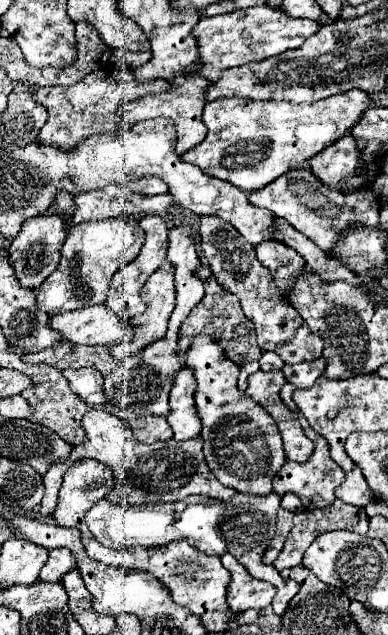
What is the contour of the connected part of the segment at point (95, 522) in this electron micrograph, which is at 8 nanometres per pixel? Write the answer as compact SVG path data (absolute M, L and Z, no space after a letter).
M271 492L269 496L249 496L237 494L231 502L221 502L205 496L187 496L179 502L149 502L141 506L121 506L109 504L109 500L99 500L91 512L85 516L91 534L109 548L161 548L177 540L187 540L193 548L205 554L233 554L253 578L265 580L277 588L277 594L271 602L275 614L283 614L287 610L289 600L297 594L299 586L293 580L283 580L279 572L261 562L261 546L269 546L275 534L275 516L279 510L281 496Z

